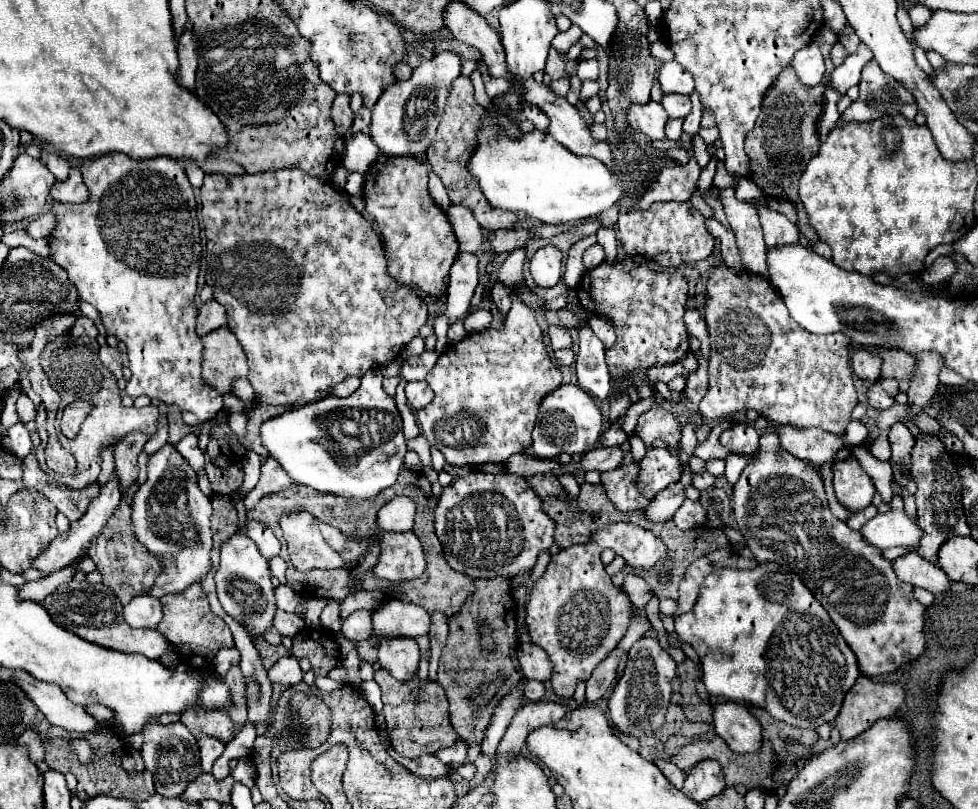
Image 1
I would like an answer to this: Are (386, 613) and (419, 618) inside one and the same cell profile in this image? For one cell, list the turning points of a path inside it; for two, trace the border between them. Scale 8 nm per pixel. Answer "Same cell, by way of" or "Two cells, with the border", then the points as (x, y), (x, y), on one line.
Same cell, by way of (403, 614)

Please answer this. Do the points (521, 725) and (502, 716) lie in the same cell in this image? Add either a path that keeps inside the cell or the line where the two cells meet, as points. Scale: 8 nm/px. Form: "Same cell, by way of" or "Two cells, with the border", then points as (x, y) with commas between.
Two cells, with the border (496, 759), (498, 745), (504, 738), (514, 715), (522, 706)

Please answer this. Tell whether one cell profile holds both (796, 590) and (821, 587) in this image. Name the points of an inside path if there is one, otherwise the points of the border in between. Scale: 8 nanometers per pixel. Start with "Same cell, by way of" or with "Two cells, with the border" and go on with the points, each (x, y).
Two cells, with the border (759, 563), (773, 561), (774, 563), (785, 565), (794, 573), (797, 573), (804, 582), (804, 585), (812, 591), (814, 597), (826, 609), (857, 659)

